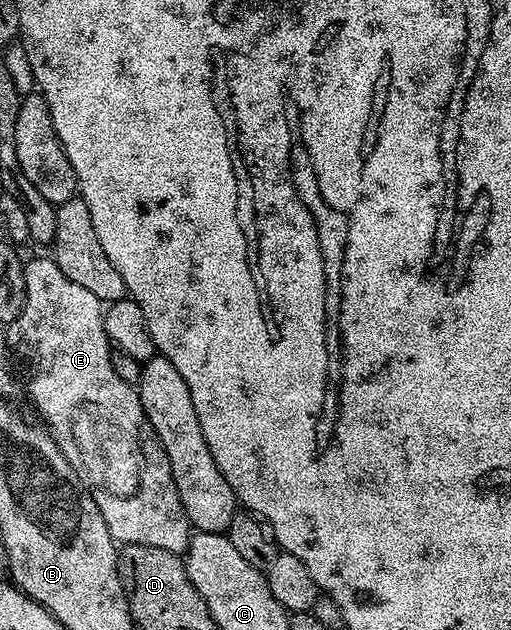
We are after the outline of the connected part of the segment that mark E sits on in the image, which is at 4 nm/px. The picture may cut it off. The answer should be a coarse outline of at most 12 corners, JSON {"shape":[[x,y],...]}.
{"shape":[[24,262],[28,388],[117,544],[183,555],[170,460],[105,307]]}

